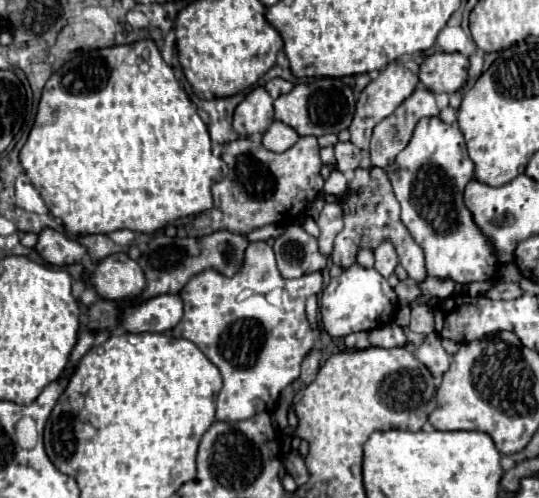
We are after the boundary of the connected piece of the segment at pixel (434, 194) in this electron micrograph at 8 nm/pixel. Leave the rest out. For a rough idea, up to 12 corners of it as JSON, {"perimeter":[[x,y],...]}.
{"perimeter":[[422,118],[386,168],[430,276],[498,278],[462,200],[456,124]]}

